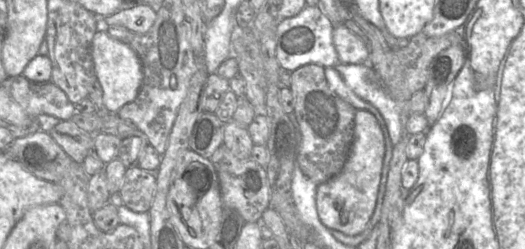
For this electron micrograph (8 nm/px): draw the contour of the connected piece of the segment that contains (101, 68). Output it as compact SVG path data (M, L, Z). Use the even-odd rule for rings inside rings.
M108 31L95 33L91 54L96 77L103 89L103 107L106 112L117 113L122 106L132 102L138 94L143 80L140 59L129 45L111 37Z

